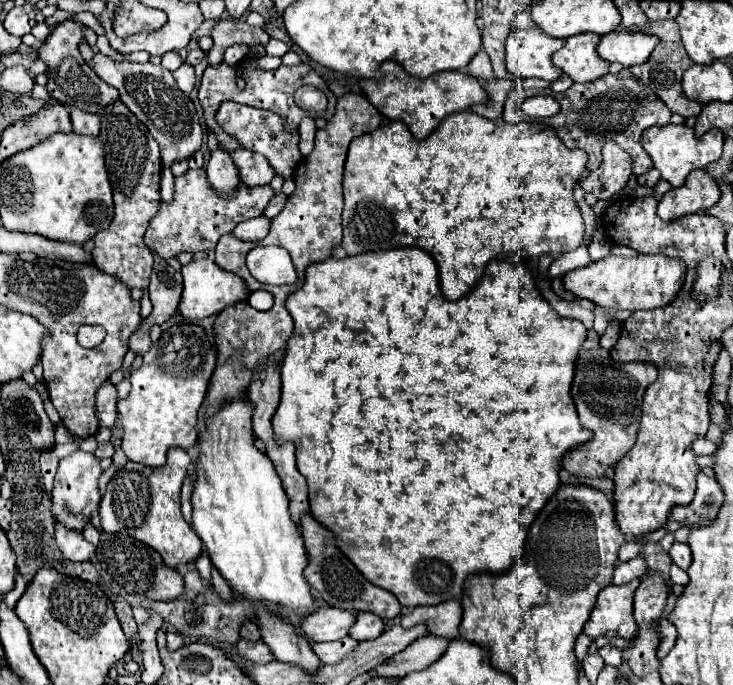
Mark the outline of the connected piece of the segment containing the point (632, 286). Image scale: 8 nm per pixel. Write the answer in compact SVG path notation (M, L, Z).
M607 255L593 261L581 269L563 275L563 285L567 291L581 299L589 299L605 309L657 309L669 305L685 281L685 265L681 259L671 259L665 255L635 255L619 257Z

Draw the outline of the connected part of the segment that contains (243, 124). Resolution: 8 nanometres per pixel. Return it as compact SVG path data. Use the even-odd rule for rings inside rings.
M227 101L227 103L223 103L219 107L217 121L229 135L237 137L237 141L243 147L265 155L269 159L269 163L273 165L273 169L277 173L281 173L285 179L293 177L293 169L301 161L301 153L297 149L299 133L297 131L295 133L287 133L283 117L279 117L277 113L271 113L271 111L263 111L263 109L255 109L255 107L243 107L243 105Z

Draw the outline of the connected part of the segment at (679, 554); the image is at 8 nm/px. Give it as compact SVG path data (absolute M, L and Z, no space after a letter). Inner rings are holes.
M675 541L673 547L671 547L671 551L669 551L669 555L671 555L673 563L679 565L681 569L687 569L691 565L691 549L685 543L677 543Z

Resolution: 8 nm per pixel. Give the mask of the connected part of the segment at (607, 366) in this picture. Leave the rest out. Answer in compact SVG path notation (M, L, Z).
M603 347L599 349L581 349L575 361L575 377L573 377L573 385L571 385L571 395L579 413L579 421L583 427L593 431L593 437L589 441L585 441L583 445L575 445L569 449L569 453L565 453L563 457L563 467L569 473L575 475L603 475L609 467L615 467L615 463L625 457L625 453L635 445L635 437L637 437L637 429L639 429L639 417L641 417L641 399L645 389L657 379L657 369L651 363L617 363L611 359L611 353Z

